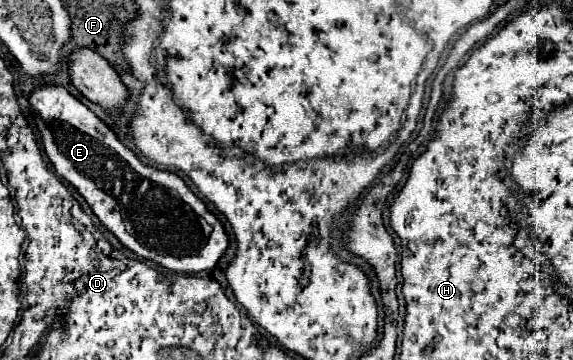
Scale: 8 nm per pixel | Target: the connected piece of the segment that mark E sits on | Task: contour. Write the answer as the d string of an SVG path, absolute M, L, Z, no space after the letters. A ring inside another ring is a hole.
M62 85L34 87L28 103L34 115L34 125L40 131L44 151L52 161L56 173L78 189L84 201L92 207L94 215L122 241L124 247L128 247L138 257L162 265L168 271L198 273L214 269L214 265L228 247L228 235L224 233L222 223L188 189L182 177L142 163L128 147L118 141L114 131L102 119L98 119L80 99L76 99Z

